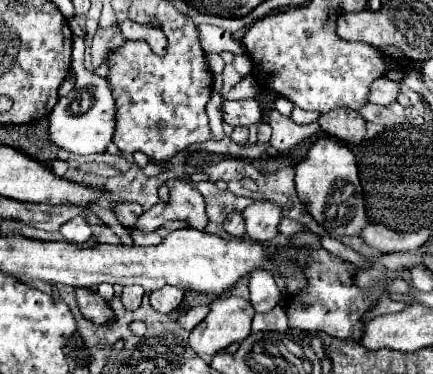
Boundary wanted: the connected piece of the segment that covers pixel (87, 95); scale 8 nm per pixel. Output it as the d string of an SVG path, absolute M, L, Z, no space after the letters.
M74 37L72 45L72 69L76 73L76 85L74 89L60 97L52 113L48 115L48 141L54 143L60 149L66 149L68 153L76 155L90 155L90 153L104 153L108 143L112 141L114 133L114 101L112 91L108 89L108 81L104 77L98 77L96 73L90 73L84 69L84 41L78 41L82 37Z

